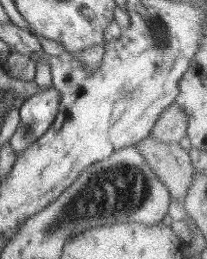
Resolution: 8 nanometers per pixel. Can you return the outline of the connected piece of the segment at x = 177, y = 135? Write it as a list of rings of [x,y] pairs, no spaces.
[[[177,103],[171,104],[153,126],[151,136],[164,142],[178,143],[187,134],[189,117]]]

